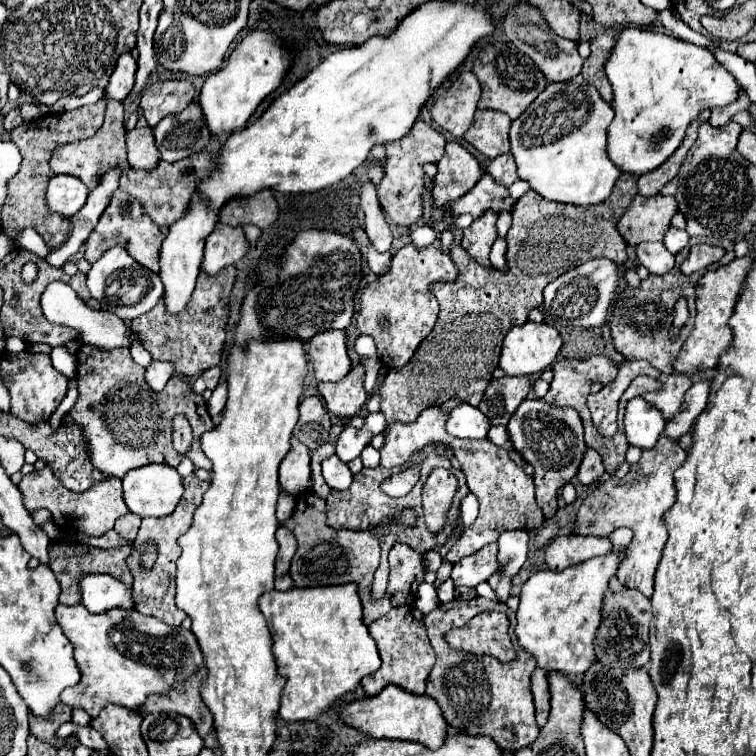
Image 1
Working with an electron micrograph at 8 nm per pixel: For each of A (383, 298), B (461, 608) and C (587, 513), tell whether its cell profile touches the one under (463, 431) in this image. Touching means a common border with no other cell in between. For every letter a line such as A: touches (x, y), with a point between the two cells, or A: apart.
A: apart
B: apart
C: apart

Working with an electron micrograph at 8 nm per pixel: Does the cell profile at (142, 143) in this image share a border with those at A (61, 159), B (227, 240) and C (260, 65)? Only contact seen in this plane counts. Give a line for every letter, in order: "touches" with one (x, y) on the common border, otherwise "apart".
A: touches (126, 150)
B: apart
C: apart

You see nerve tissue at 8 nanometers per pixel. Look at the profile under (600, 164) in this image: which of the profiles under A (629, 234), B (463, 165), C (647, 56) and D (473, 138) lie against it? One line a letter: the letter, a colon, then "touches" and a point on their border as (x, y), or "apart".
A: apart
B: apart
C: touches (607, 140)
D: touches (509, 137)

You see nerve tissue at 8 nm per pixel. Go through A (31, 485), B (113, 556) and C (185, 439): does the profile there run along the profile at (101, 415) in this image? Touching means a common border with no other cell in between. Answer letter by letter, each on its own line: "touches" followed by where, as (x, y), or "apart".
A: touches (113, 476)
B: apart
C: touches (172, 433)

